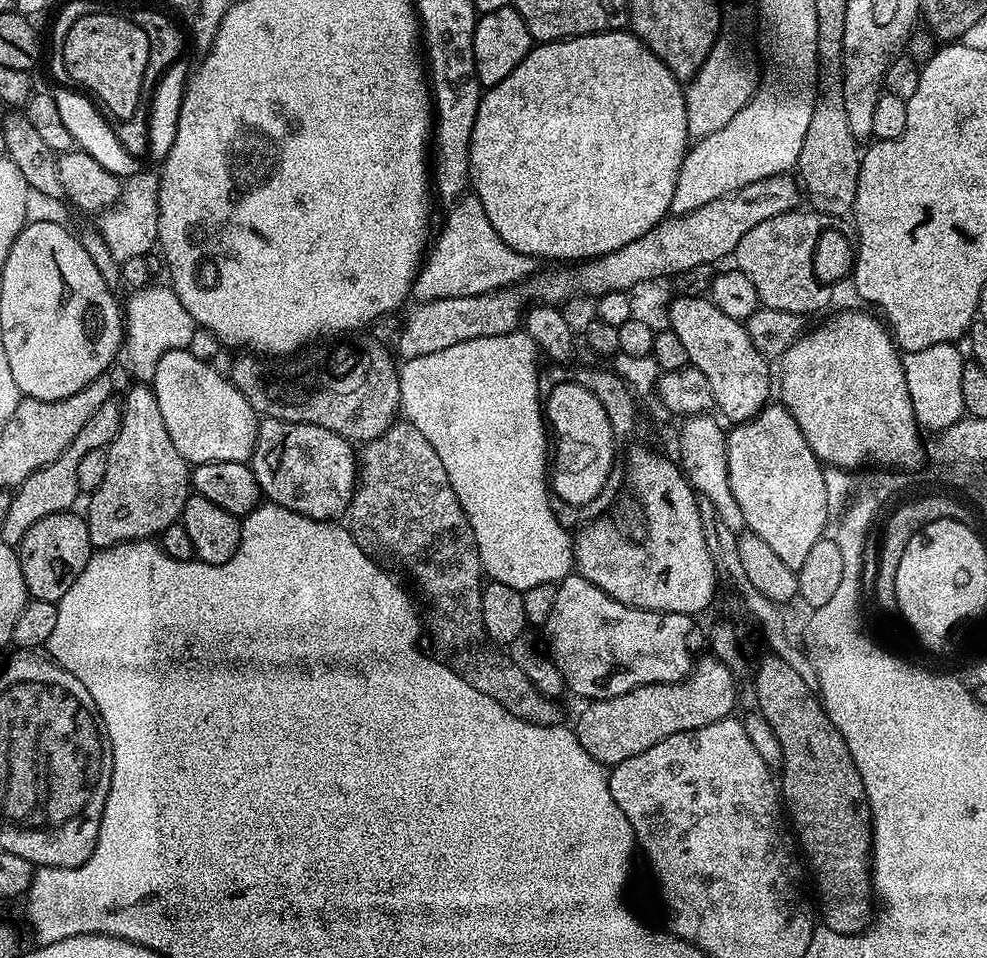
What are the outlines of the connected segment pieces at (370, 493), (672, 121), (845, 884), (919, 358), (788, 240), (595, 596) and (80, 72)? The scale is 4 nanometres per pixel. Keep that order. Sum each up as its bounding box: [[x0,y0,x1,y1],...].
[[350,418,560,724],[468,30,690,262],[756,654,874,936],[903,343,966,430],[735,210,829,317],[546,574,694,701],[63,10,150,121]]

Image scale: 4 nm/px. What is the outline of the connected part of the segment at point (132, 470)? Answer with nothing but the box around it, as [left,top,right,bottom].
[84,382,192,549]

